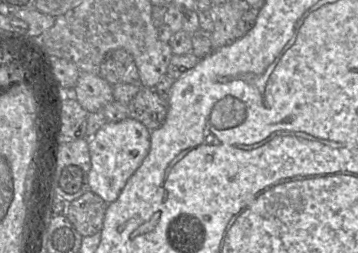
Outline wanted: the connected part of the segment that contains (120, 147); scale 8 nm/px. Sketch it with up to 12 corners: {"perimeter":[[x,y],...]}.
{"perimeter":[[130,117],[89,139],[89,189],[107,204],[141,166],[151,131]]}

